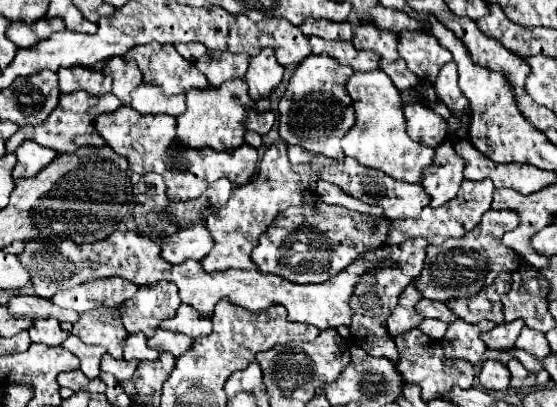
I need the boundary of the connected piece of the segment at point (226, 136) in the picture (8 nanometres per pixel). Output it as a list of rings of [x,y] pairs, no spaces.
[[[231,80],[229,84],[221,84],[219,88],[211,88],[209,92],[189,90],[185,94],[187,110],[177,118],[177,138],[175,142],[185,148],[213,148],[213,150],[233,150],[243,144],[245,128],[241,120],[245,118],[245,106],[269,110],[269,100],[261,100],[261,104],[253,104],[245,92],[243,80]]]

